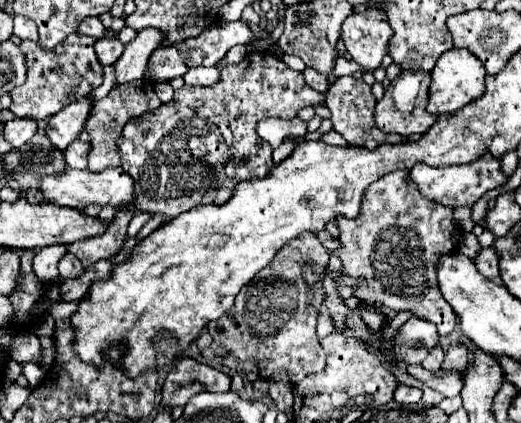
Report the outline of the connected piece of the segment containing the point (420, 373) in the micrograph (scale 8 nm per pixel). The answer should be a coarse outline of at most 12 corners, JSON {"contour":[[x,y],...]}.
{"contour":[[409,365],[407,373],[429,389],[455,397],[463,375]]}

